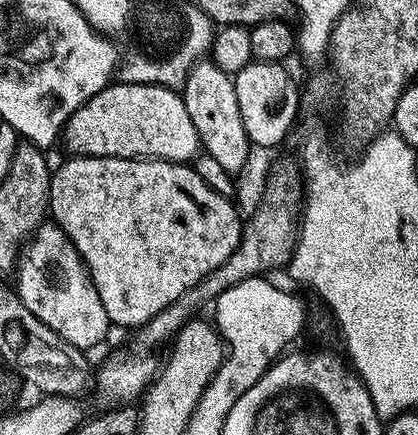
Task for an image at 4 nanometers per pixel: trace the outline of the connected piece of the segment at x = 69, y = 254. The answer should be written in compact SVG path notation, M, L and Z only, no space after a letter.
M47 220L35 227L18 255L18 274L17 293L25 308L77 351L85 352L106 336L109 323L105 304L97 296L91 273L67 233L54 221Z

